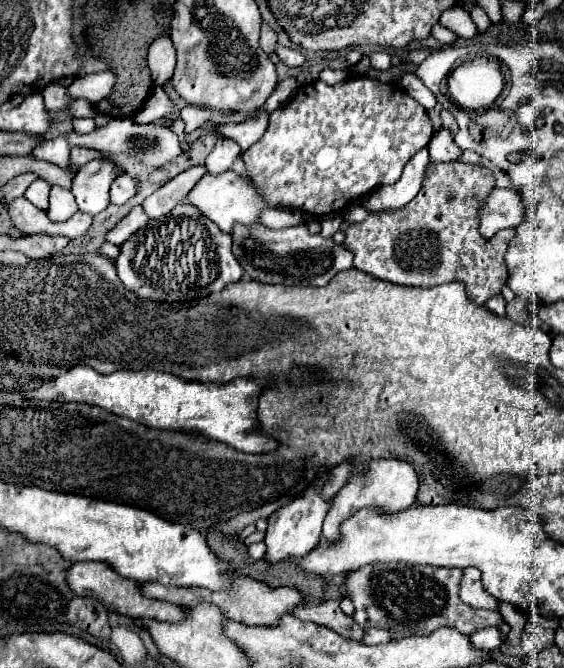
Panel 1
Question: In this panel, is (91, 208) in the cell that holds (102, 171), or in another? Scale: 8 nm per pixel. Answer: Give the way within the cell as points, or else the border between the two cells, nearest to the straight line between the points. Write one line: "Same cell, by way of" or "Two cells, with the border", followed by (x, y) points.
Same cell, by way of (95, 190)

